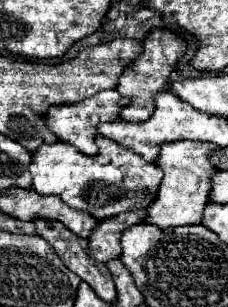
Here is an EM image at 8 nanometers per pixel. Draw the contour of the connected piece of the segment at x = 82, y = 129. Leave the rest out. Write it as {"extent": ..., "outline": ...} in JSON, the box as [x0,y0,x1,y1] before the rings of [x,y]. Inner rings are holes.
{"extent":[44,91,128,155],"outline":[[[100,91],[96,93],[94,97],[82,101],[82,103],[76,103],[76,105],[62,105],[62,107],[50,107],[48,115],[44,117],[46,119],[46,125],[56,133],[58,139],[62,139],[64,143],[70,143],[74,145],[78,151],[86,153],[86,155],[96,155],[96,151],[100,151],[94,143],[98,131],[96,127],[100,123],[108,123],[108,121],[118,121],[120,119],[120,111],[122,107],[126,107],[128,99],[124,99],[118,91]]]}

